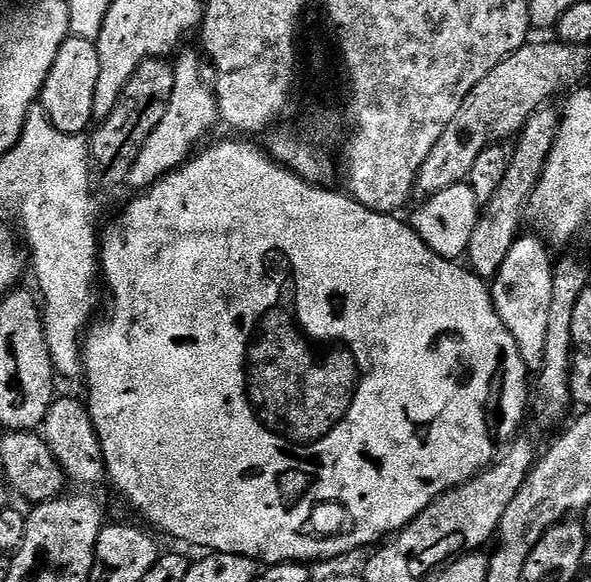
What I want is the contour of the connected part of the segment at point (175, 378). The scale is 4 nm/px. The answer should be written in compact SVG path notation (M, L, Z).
M241 141L245 142L221 142L218 146L203 151L198 158L197 155L190 157L181 169L172 170L166 178L161 178L154 186L149 187L147 192L138 193L134 197L137 199L106 230L104 227L99 238L99 270L103 275L104 289L105 286L109 289L109 307L106 308L105 315L103 310L100 317L90 325L83 338L83 379L85 378L89 385L87 405L101 441L101 458L105 463L107 478L117 485L118 492L135 509L141 510L142 516L151 525L158 526L163 533L170 534L181 542L194 542L195 545L202 546L202 551L205 552L238 554L261 564L325 562L328 558L353 554L364 546L376 547L382 540L388 539L415 521L434 500L441 498L449 490L454 490L456 486L470 482L481 471L492 466L495 461L493 434L497 438L505 438L504 440L512 439L525 418L529 398L531 402L531 371L515 344L515 336L507 332L503 320L499 320L499 312L495 312L493 295L486 279L480 278L460 261L444 258L427 248L427 244L414 232L408 221L400 222L400 217L371 212L348 193L336 194L333 190L324 190L324 185L306 182L289 167L282 166L270 157L262 147L261 151L259 147L249 143L252 141Z

